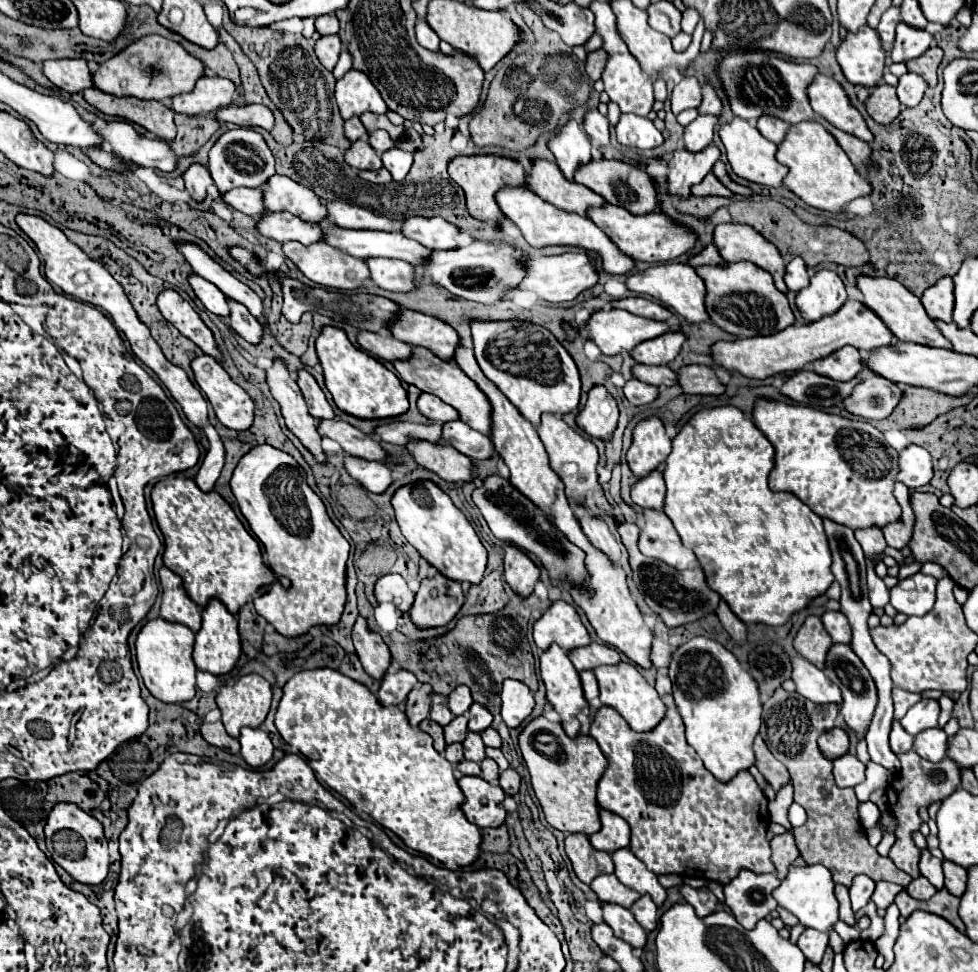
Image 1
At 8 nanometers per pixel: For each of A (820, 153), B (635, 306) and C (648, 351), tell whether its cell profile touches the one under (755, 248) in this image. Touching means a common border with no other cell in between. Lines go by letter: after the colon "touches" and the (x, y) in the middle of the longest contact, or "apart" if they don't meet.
A: apart
B: apart
C: apart

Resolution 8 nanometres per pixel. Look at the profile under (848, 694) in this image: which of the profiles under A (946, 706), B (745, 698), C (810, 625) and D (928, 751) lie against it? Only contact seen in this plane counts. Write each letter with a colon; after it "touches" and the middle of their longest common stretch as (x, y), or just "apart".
A: apart
B: apart
C: touches (826, 655)
D: apart

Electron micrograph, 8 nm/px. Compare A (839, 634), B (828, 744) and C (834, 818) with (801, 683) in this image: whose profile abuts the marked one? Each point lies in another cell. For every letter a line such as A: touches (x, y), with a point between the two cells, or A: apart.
A: apart
B: apart
C: touches (812, 700)

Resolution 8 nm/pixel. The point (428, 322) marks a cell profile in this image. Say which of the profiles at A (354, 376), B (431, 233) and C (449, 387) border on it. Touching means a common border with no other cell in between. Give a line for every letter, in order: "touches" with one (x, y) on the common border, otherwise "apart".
A: apart
B: apart
C: touches (435, 354)

